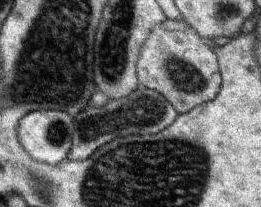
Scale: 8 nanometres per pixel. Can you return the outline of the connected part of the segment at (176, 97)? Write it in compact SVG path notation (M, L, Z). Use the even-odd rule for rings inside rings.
M161 24L153 26L146 42L140 47L136 66L139 87L160 93L177 110L178 114L187 113L198 105L215 99L222 84L222 75L215 52L210 44L193 29L180 31L165 29Z

